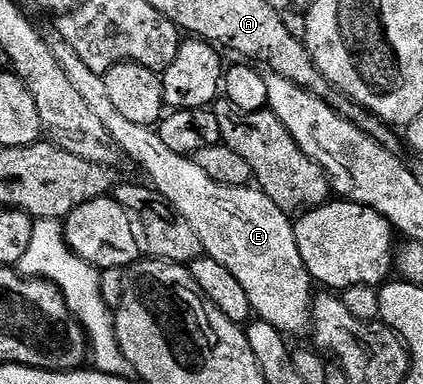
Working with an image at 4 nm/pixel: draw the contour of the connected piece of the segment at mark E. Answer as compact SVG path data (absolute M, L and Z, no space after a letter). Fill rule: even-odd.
M57 43L54 51L58 62L66 70L66 76L78 89L78 94L82 94L84 101L90 105L90 110L94 110L94 114L102 118L102 126L106 126L106 130L120 147L121 153L127 159L129 156L130 159L137 160L144 167L145 174L152 179L149 180L151 187L155 188L161 197L175 209L181 220L190 222L190 226L202 242L206 255L221 263L238 282L241 282L242 288L247 292L247 297L250 298L253 313L259 319L275 326L286 336L302 331L305 333L311 327L314 281L306 270L302 254L298 251L296 229L289 213L274 206L274 202L270 202L270 198L266 198L263 194L252 196L251 187L228 188L224 184L215 184L210 174L206 174L206 170L202 170L202 166L198 166L195 159L174 154L174 150L170 150L170 146L162 142L159 131L155 127L138 122L126 122L126 118L118 114L114 102L110 102L110 94L106 91L103 75L90 70L90 66L86 66L86 62L82 62L82 58L78 58L78 54L74 54L74 50L68 44Z

